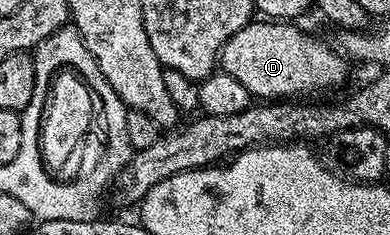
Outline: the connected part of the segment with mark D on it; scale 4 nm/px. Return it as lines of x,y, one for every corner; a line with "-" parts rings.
251,20
223,44
220,70
232,80
240,80
255,99
290,100
293,94
330,90
345,80
347,59
334,50
328,43
305,34
293,21

